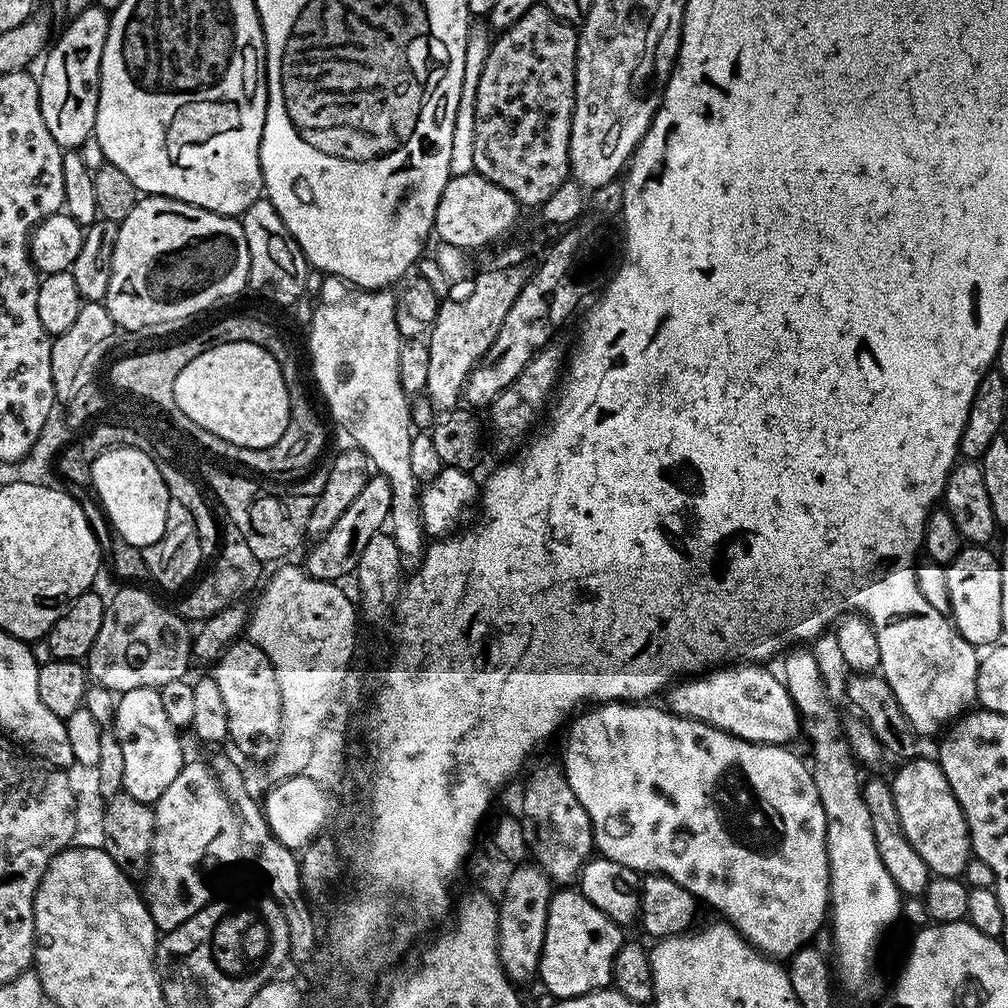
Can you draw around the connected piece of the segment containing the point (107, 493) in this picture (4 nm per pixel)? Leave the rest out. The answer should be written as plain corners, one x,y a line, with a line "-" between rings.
109,448
94,462
91,483
109,522
116,527
115,535
141,550
162,538
170,499
159,463
155,459
152,461
146,453
144,448

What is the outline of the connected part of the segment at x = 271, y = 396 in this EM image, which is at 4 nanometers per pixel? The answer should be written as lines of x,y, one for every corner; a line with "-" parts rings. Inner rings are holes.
230,340
226,344
214,344
205,347
202,354
198,354
198,358
194,358
194,362
190,362
190,366
186,366
182,370
182,374
178,374
178,378
172,387
174,390
174,398
176,399
176,412
183,417
184,420
194,422
198,426
202,426
202,430
210,430
210,434
218,434
220,440
226,442
234,442
234,446
242,446
246,449
268,448
274,442
278,442
278,438
282,438
282,434
288,425
290,418
290,398
288,397
288,384
284,380
284,369
276,359
268,353
262,344
251,344
250,342
238,342

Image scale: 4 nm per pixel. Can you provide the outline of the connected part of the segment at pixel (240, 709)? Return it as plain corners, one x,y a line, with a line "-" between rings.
237,638
232,641
231,644
228,645
227,648
224,649
220,654
220,659
215,661
214,664
214,675
216,681
218,682
218,690
222,694
222,703
226,706
226,718
230,722
230,730
228,731
228,740
231,743
236,743
236,748
241,752
244,756
249,756
252,760
262,760
262,762
268,762
273,754
276,752
276,747
279,742
279,734
282,725
282,697
281,691
278,686
278,675
275,673
275,668
271,664
270,658
267,657
267,654
263,652
262,649
259,648
258,645
252,643
251,640
247,638

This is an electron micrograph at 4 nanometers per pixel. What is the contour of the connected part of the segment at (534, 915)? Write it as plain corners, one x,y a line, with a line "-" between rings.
530,862
524,866
517,865
508,880
508,889
499,903
499,960
502,962
504,973
517,986
534,980
539,975
541,950
545,944
546,918
549,917
549,902
552,899
554,886
543,869

